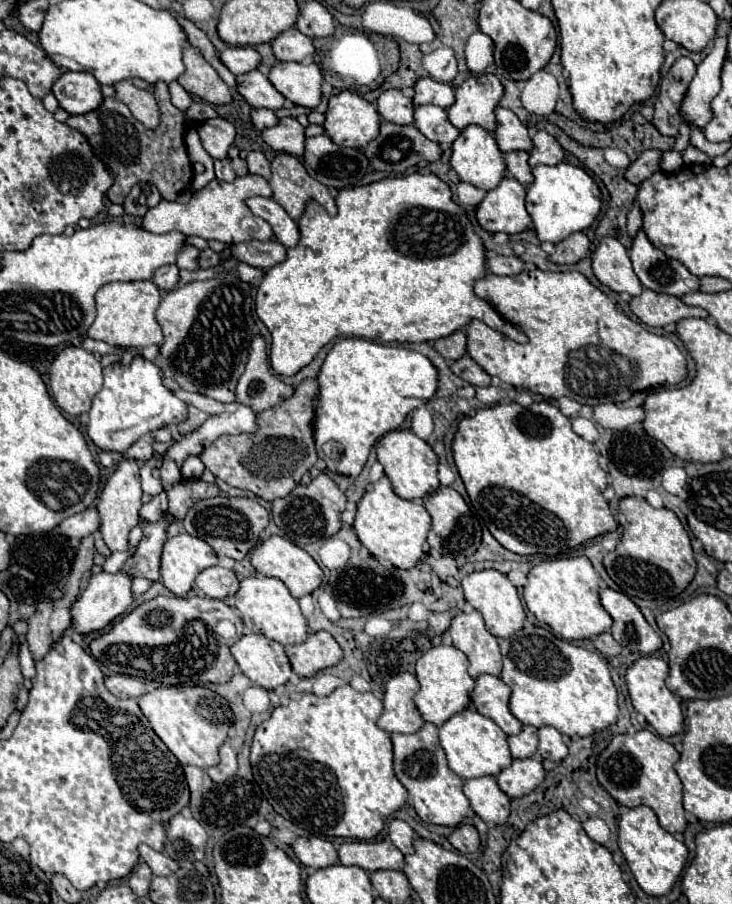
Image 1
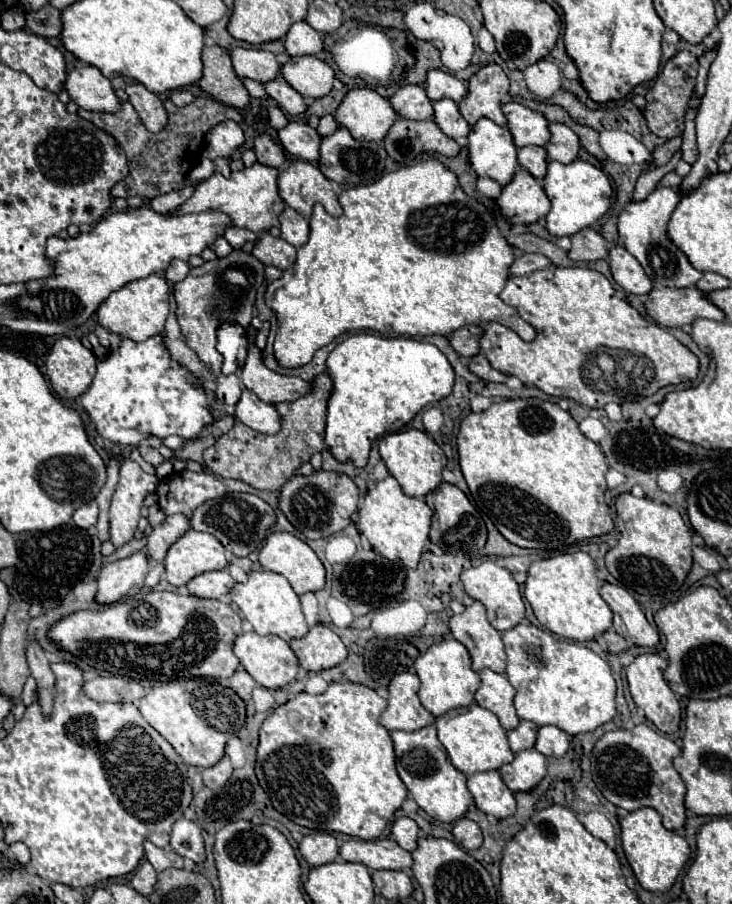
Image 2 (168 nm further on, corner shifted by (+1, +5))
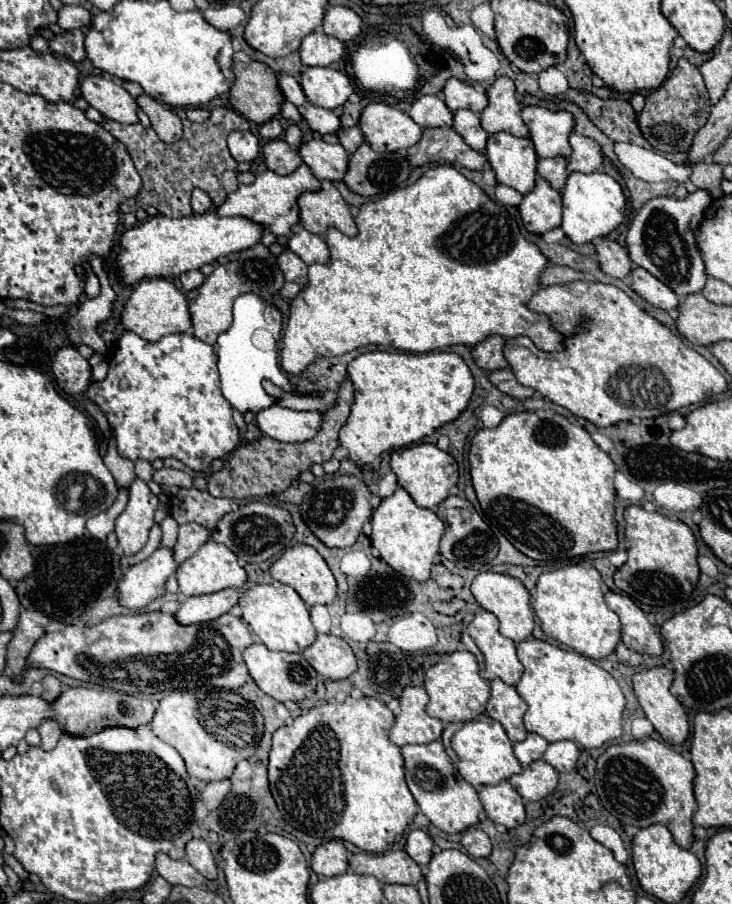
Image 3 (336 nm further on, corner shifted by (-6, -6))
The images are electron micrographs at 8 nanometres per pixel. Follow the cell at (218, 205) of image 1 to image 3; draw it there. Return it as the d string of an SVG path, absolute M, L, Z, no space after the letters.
M301 164L293 174L279 176L271 170L259 174L253 184L239 184L239 190L227 194L227 200L215 208L217 216L245 216L255 224L265 224L275 236L291 236L291 226L299 222L297 196L305 190L319 190L321 182L311 174L311 170Z

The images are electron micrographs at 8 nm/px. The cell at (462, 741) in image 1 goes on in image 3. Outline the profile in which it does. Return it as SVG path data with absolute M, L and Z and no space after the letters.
M479 714L475 720L469 720L465 724L447 724L441 738L449 758L457 766L459 774L471 784L471 786L485 786L485 784L499 784L503 780L509 780L509 776L523 770L519 760L513 754L513 742L507 738L503 726L489 718L487 714Z

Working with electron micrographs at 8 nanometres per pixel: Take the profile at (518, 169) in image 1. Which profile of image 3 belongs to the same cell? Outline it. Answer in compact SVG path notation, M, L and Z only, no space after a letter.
M541 158L537 164L537 174L545 178L555 190L563 190L565 180L569 176L565 166L567 166L565 158Z

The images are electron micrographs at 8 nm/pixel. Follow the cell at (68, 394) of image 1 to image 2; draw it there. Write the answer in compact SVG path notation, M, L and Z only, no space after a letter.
M60 337L54 343L46 359L46 375L52 389L62 399L76 399L82 395L90 387L94 373L96 357L78 339Z

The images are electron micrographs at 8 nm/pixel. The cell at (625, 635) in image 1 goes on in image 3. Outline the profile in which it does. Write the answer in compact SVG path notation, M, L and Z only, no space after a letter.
M611 592L605 596L605 600L621 620L621 640L627 648L649 656L663 654L663 642L659 634L649 624L645 612L629 596Z

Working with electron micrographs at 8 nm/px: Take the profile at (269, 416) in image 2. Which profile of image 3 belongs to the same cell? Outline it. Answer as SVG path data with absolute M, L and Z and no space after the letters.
M273 406L257 412L257 428L261 434L277 442L305 442L321 428L319 412L295 412L283 406Z

